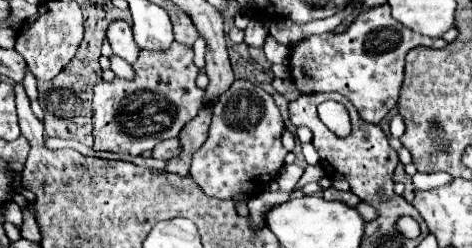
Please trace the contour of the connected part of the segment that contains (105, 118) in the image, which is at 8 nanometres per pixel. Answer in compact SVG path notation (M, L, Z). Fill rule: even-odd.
M173 43L167 51L139 51L133 71L133 79L113 77L93 87L95 151L127 155L149 153L159 141L177 137L183 125L189 123L203 105L203 89L195 85L199 69L193 63L193 49L183 47L183 43ZM161 115L169 123L161 123Z

